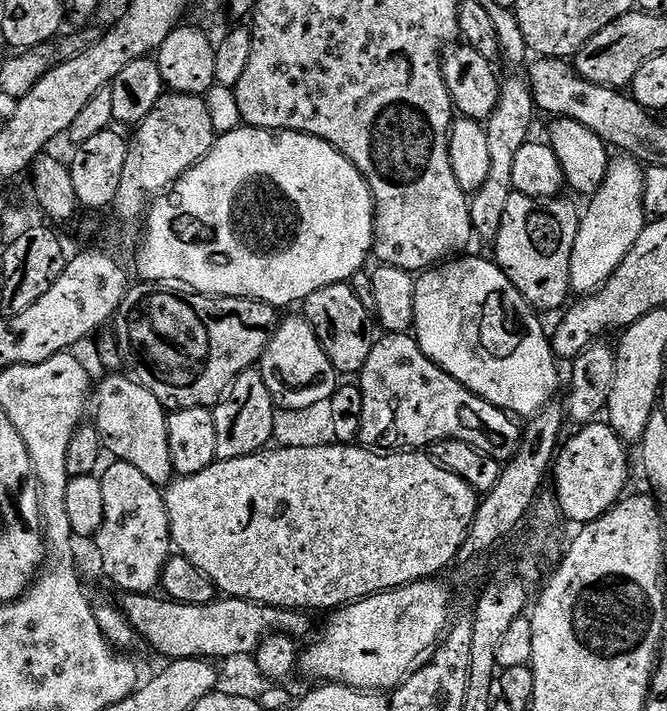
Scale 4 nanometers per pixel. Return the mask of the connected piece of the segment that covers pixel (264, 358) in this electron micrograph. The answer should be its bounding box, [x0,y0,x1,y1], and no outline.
[258,314,338,410]

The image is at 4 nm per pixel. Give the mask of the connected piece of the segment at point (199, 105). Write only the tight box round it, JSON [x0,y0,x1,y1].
[122,94,214,212]

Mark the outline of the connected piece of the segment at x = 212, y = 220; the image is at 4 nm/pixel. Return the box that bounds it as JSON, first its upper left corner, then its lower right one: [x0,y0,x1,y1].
[144,131,376,306]

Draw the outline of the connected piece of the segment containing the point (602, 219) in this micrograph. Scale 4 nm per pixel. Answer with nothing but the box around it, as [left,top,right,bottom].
[569,159,646,294]

